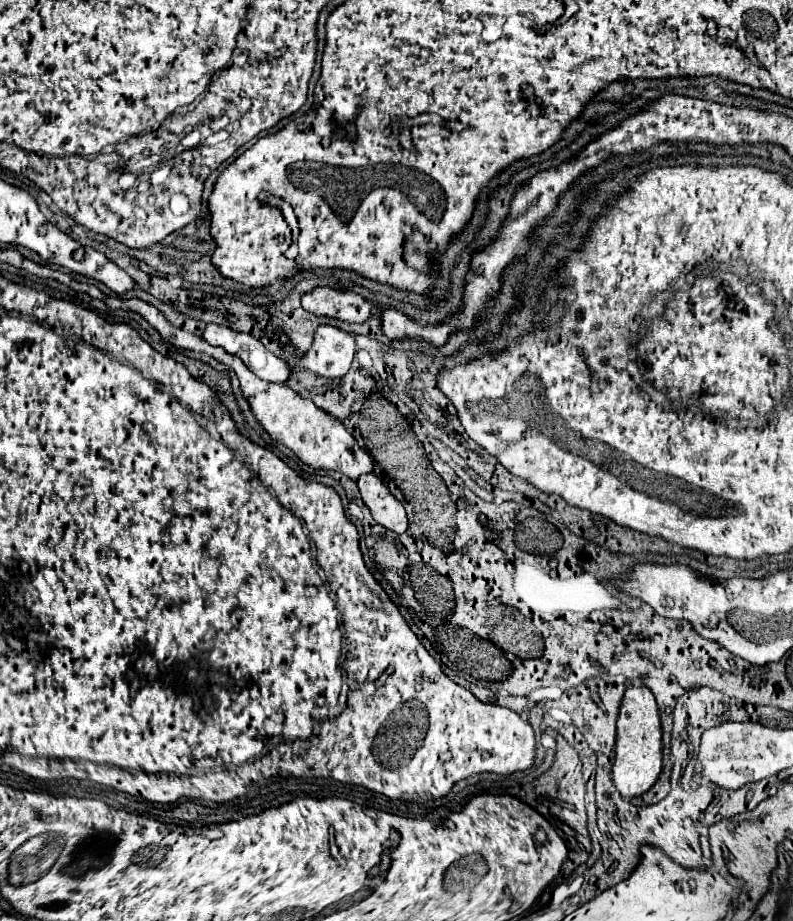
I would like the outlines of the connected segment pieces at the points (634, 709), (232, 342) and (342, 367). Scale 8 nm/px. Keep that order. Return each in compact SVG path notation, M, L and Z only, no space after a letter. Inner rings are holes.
M628 685L620 703L616 721L616 747L612 765L612 783L624 799L646 793L662 769L662 731L660 713L652 691L646 685Z
M212 323L212 325L206 325L202 339L214 347L226 349L232 355L238 355L246 363L246 367L264 381L284 383L290 375L288 365L276 355L272 355L262 345L262 341L252 335L238 333L238 331L232 331L230 327Z
M320 325L312 349L302 357L302 367L324 377L344 377L354 357L354 337L330 327Z

